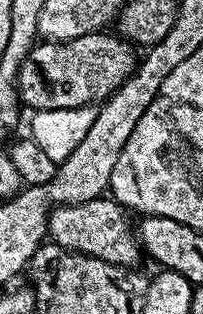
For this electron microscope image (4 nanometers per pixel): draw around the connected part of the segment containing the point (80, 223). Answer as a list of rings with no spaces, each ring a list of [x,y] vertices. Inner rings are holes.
[[[102,195],[76,205],[57,206],[47,220],[47,232],[50,240],[62,249],[84,253],[105,263],[135,267],[140,264],[141,246],[136,230],[127,222],[127,217],[128,210],[118,201]]]

